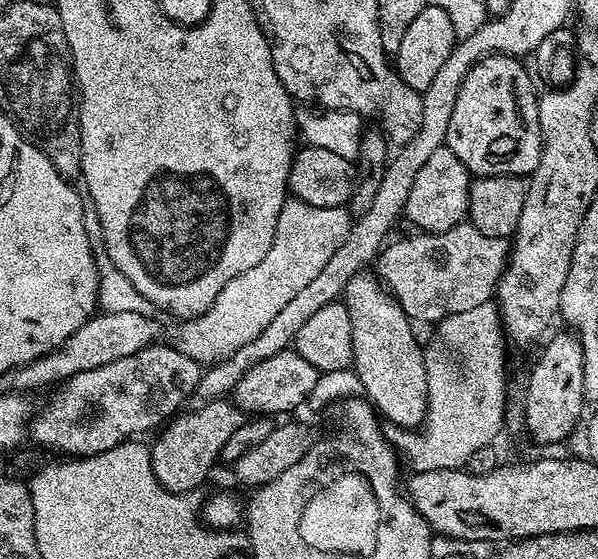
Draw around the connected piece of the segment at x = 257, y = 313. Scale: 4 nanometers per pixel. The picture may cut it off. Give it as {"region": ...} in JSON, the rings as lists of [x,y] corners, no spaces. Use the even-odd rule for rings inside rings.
{"region":[[[295,198],[285,200],[282,214],[278,214],[274,242],[270,242],[270,250],[266,250],[266,258],[262,258],[262,262],[258,262],[258,266],[250,266],[250,270],[230,278],[230,282],[226,282],[226,286],[222,286],[222,294],[218,294],[218,298],[214,298],[211,306],[200,316],[177,323],[180,325],[172,332],[171,347],[186,354],[186,358],[190,358],[195,364],[211,366],[218,360],[227,360],[239,348],[246,346],[254,338],[258,338],[258,334],[262,334],[262,330],[266,330],[270,321],[280,313],[282,306],[286,306],[286,302],[290,302],[290,298],[294,298],[294,294],[298,294],[298,290],[304,289],[322,271],[322,266],[326,266],[326,262],[330,262],[334,250],[338,250],[338,246],[342,246],[342,241],[346,239],[346,234],[353,221],[353,217],[348,216],[348,211],[347,207],[319,208]]]}

